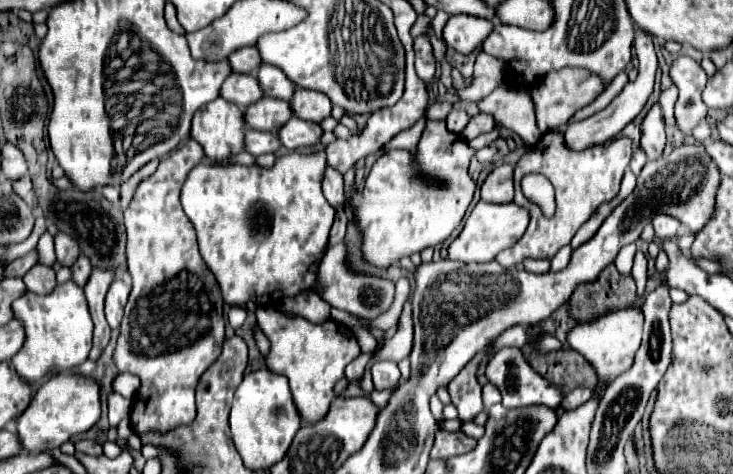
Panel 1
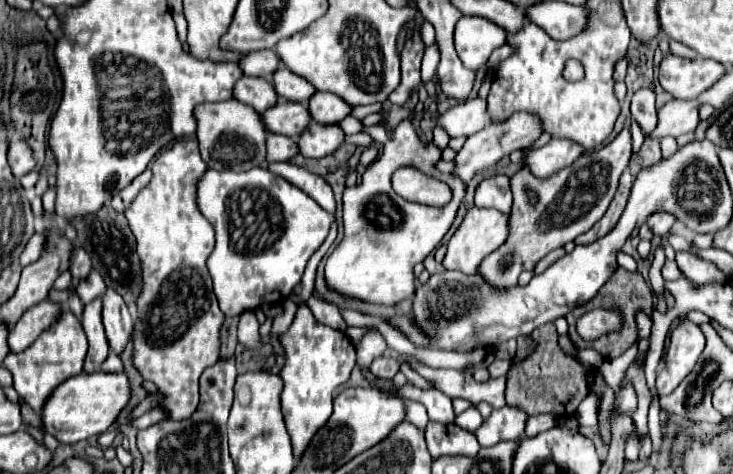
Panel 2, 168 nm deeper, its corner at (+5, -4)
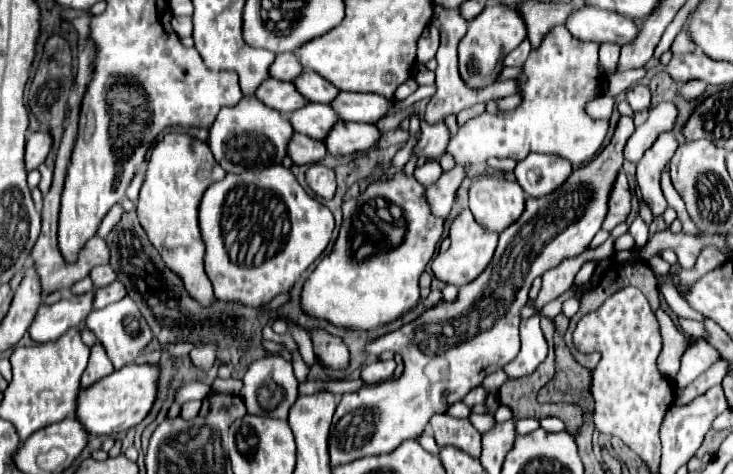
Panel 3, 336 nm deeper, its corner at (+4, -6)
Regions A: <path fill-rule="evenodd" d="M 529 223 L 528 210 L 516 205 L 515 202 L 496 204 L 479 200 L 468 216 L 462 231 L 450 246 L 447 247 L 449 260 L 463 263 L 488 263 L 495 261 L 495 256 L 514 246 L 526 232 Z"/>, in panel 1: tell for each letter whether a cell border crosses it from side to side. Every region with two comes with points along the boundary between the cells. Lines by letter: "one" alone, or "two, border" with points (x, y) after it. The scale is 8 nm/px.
A: one

